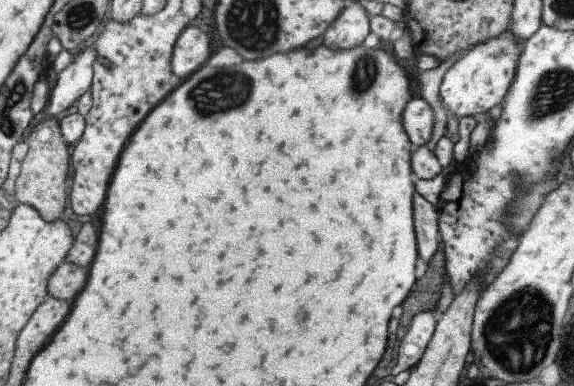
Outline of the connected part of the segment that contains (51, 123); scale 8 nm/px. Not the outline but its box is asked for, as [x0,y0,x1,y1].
[16,117,73,222]

